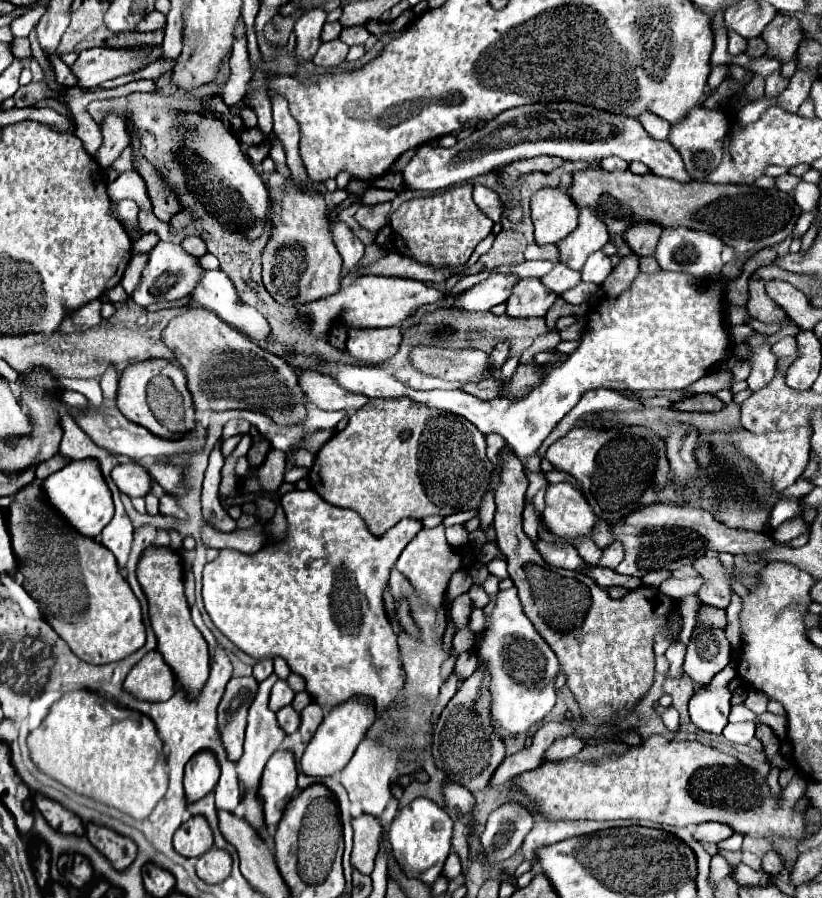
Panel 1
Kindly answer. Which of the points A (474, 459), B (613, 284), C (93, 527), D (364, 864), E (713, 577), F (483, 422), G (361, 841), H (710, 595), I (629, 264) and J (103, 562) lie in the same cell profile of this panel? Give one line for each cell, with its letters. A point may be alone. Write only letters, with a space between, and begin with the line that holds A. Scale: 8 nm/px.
A
B I
C
D G
E H
F
J

